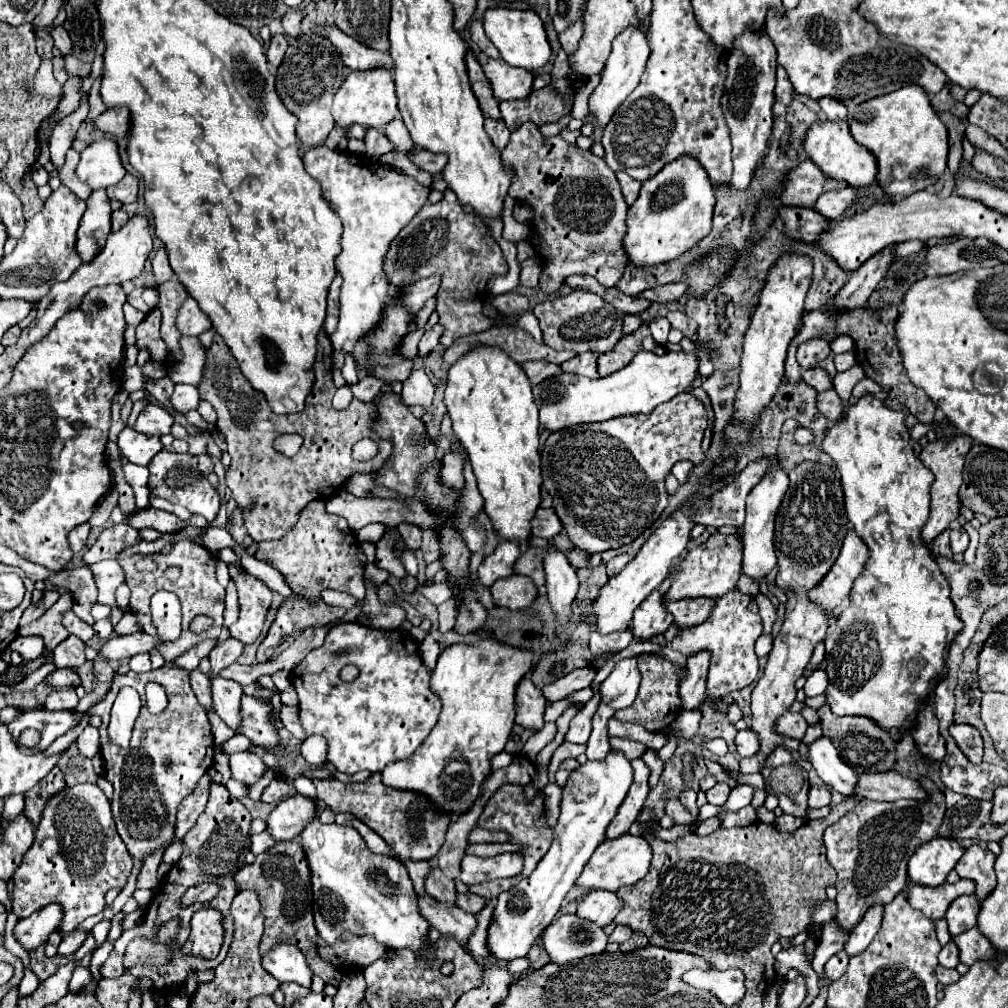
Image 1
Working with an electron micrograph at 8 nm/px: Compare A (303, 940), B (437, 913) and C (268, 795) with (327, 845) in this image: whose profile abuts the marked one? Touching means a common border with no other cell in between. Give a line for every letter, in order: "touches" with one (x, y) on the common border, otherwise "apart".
A: touches (310, 887)
B: touches (420, 912)
C: apart

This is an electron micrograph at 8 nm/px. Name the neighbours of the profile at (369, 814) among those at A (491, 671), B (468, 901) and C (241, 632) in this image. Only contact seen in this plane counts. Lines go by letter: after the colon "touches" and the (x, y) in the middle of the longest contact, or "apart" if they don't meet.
A: touches (416, 793)
B: apart
C: apart

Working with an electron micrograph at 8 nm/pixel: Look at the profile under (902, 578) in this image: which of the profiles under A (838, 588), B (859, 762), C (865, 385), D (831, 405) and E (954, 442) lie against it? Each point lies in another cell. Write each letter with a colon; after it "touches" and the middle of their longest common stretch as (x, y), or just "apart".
A: touches (865, 561)
B: touches (858, 715)
C: touches (861, 397)
D: touches (841, 417)
E: touches (929, 499)

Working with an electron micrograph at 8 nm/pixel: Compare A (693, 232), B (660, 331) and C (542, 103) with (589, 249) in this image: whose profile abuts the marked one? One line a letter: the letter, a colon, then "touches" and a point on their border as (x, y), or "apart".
A: touches (625, 235)
B: apart
C: touches (525, 123)

